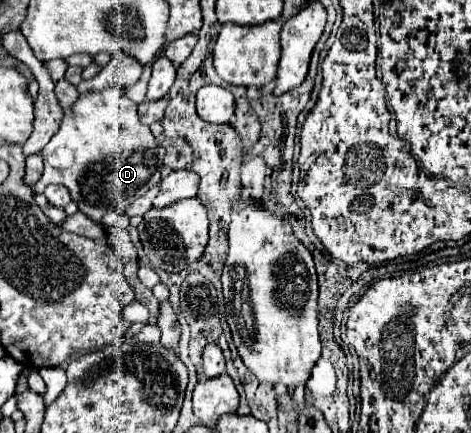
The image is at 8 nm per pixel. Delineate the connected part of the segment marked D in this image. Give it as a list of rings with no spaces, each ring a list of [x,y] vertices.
[[[118,86],[96,92],[96,94],[78,96],[74,106],[64,110],[60,130],[52,136],[52,140],[42,150],[44,172],[42,172],[42,178],[36,184],[32,184],[34,194],[42,194],[48,184],[62,184],[70,190],[72,200],[78,202],[78,208],[94,222],[100,222],[106,212],[126,210],[136,198],[144,196],[150,188],[154,188],[160,182],[164,150],[158,146],[158,142],[154,146],[154,136],[150,128],[138,122],[136,108],[138,104],[132,102],[126,96],[126,92]]]

